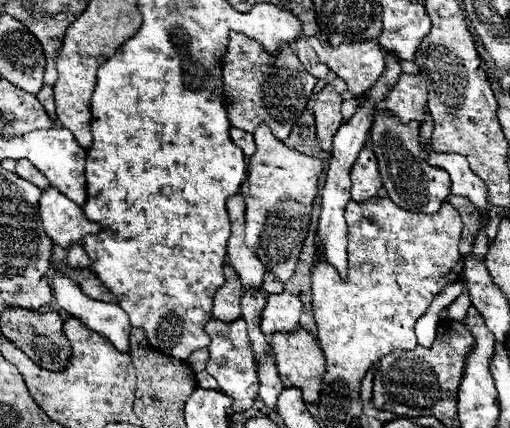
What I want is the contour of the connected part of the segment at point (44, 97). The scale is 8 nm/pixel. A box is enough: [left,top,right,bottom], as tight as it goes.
[37,87,55,119]

